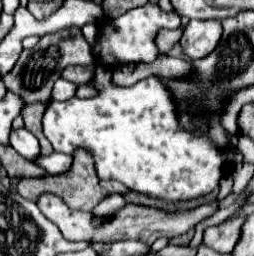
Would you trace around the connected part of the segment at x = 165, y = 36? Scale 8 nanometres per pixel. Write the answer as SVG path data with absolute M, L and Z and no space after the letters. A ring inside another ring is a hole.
M185 18L181 20L181 26L179 26L179 28L175 28L175 30L159 30L159 34L157 34L159 54L163 54L163 42L173 44L173 42L177 42L177 40L181 38L181 34L183 34L183 26L187 26L187 20L185 20Z

